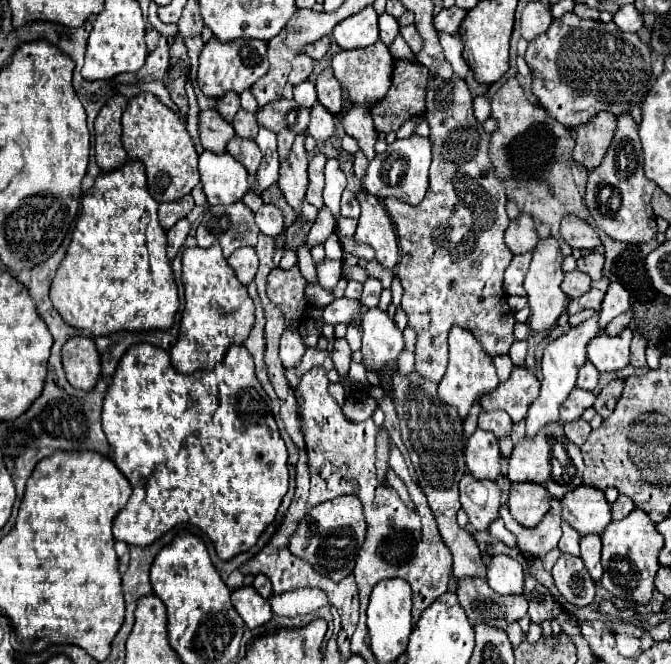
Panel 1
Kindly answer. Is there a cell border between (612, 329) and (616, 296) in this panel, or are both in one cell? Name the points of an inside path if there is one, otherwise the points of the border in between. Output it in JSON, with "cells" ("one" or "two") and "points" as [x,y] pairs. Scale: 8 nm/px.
{"cells":"two","points":[[603,330],[607,327],[607,324],[609,324],[609,322],[613,320],[613,318],[616,318],[617,316],[620,316],[621,314],[630,311]]}

